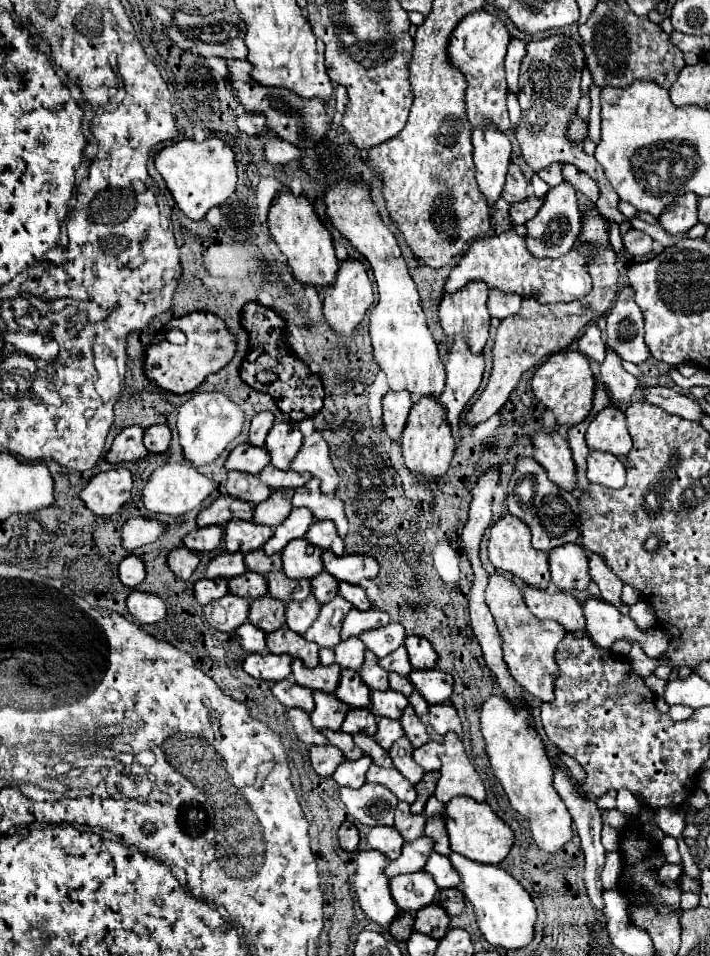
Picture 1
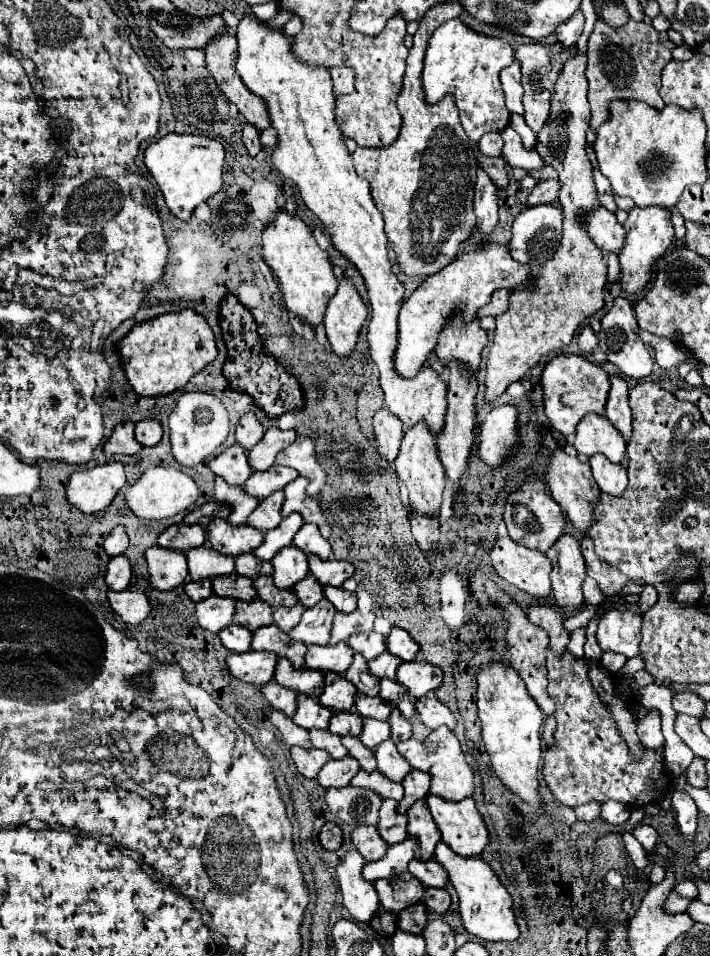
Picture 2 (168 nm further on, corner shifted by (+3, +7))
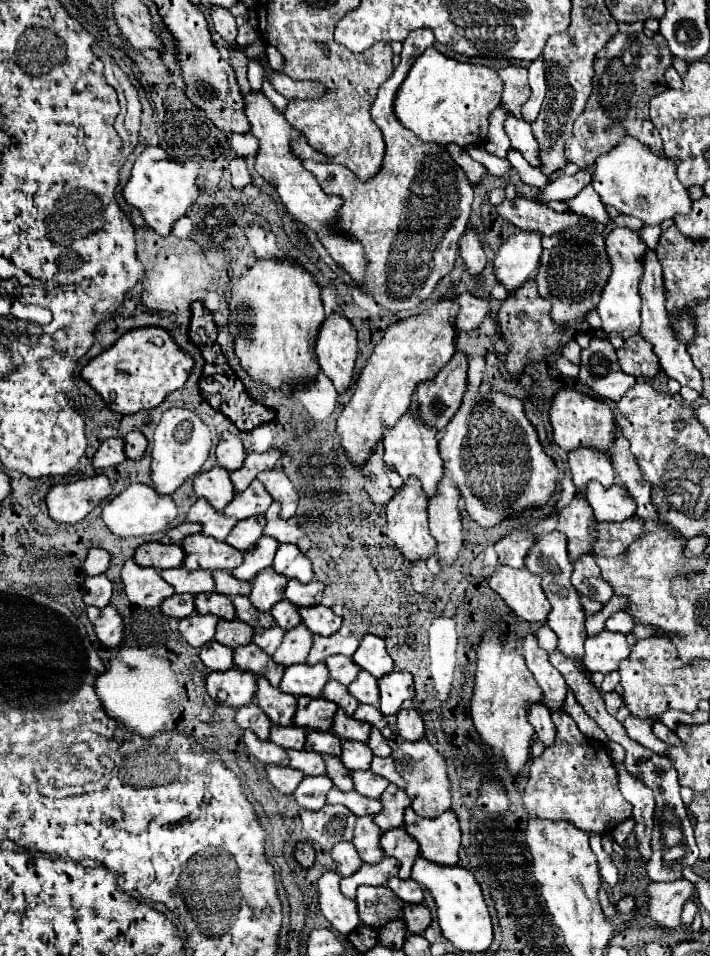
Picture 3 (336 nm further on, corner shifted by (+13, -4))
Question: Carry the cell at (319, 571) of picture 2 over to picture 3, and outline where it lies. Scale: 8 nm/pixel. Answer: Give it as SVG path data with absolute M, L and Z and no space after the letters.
M289 579L285 597L289 597L291 603L297 603L299 607L303 605L317 605L323 599L325 583L321 581L311 581L311 583L301 583L297 579Z

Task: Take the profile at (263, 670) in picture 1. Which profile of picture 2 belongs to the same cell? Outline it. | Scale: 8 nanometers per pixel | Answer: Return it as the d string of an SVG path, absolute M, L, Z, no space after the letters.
M249 650L245 654L229 654L227 656L227 670L233 678L247 682L247 684L267 684L273 680L277 656L273 652L255 652Z

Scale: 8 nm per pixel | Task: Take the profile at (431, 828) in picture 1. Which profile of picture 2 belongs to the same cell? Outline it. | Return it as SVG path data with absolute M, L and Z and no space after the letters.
M425 800L415 802L407 810L407 836L419 842L419 860L429 860L433 856L435 844L441 840L441 836L435 828L435 822L431 820L431 814L427 812Z

